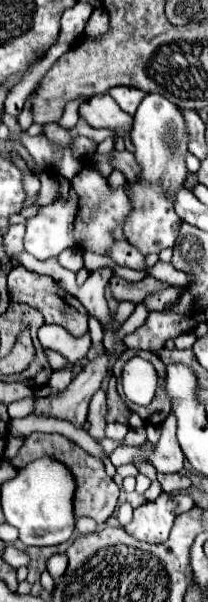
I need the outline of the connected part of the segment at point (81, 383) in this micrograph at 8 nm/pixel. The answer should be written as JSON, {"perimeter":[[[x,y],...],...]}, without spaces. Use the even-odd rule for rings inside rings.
{"perimeter":[[[100,354],[94,362],[88,362],[82,372],[70,382],[70,386],[54,398],[36,398],[34,416],[68,420],[76,428],[82,428],[88,414],[88,402],[92,394],[100,388],[108,372],[108,356]]]}

